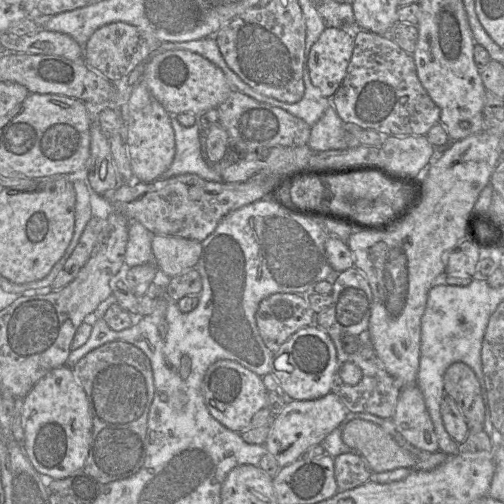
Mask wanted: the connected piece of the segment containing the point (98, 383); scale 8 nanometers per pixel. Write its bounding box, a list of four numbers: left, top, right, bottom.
[72,340,154,485]

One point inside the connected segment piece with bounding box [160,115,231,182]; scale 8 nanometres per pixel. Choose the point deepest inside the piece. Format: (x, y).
(188, 159)

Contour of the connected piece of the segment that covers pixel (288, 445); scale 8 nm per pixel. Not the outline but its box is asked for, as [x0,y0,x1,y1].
[264,392,347,467]

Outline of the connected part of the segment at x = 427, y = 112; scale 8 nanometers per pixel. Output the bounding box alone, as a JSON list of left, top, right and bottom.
[331,30,440,136]

